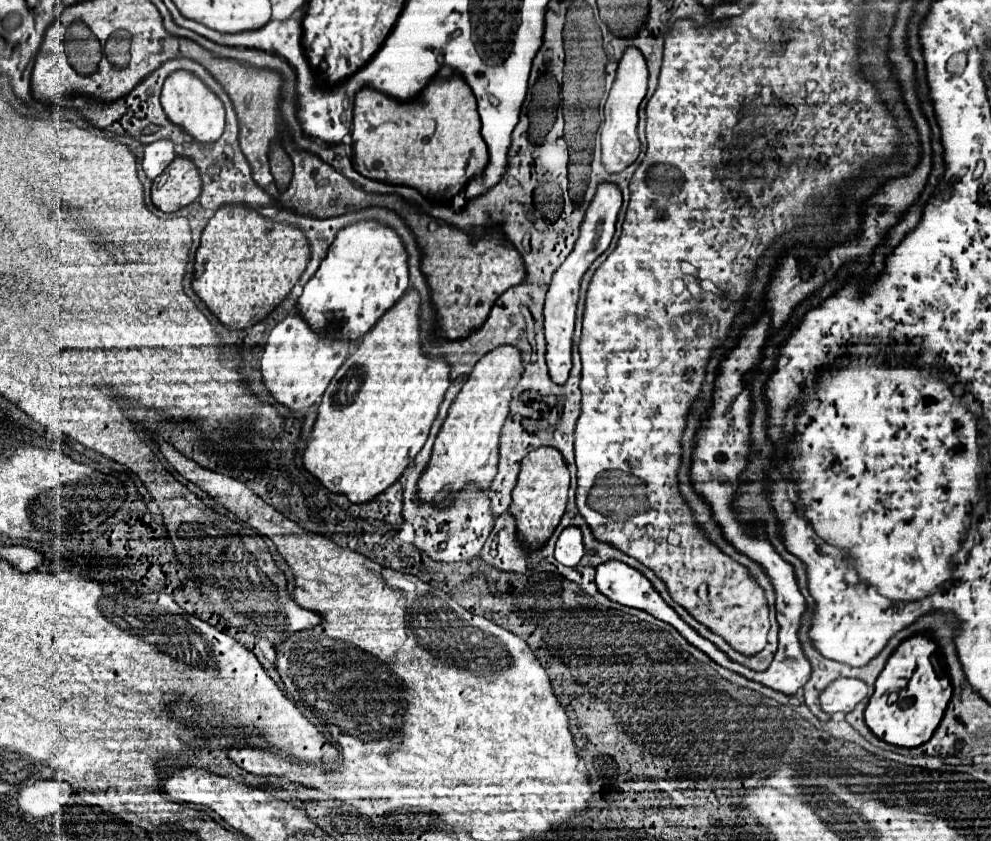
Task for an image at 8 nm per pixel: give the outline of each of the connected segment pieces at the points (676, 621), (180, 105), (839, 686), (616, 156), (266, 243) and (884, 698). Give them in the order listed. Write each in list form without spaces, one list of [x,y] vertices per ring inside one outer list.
[[[611,560],[611,562],[605,562],[605,564],[601,564],[599,568],[597,568],[597,578],[595,578],[595,584],[597,584],[597,590],[601,592],[601,594],[605,594],[609,600],[613,600],[613,602],[617,602],[617,604],[621,604],[621,606],[629,606],[629,608],[637,608],[637,610],[643,610],[643,612],[647,612],[647,614],[651,614],[651,616],[655,616],[657,620],[661,620],[661,622],[667,622],[667,624],[671,624],[689,644],[693,644],[695,648],[699,648],[701,652],[705,652],[707,656],[715,656],[715,662],[719,664],[719,666],[723,666],[723,664],[727,664],[727,656],[719,650],[719,648],[715,648],[709,640],[705,640],[705,638],[701,638],[691,626],[687,626],[677,614],[675,614],[675,610],[673,608],[669,608],[665,602],[663,602],[663,598],[653,590],[653,586],[651,586],[651,582],[643,576],[643,574],[639,574],[637,570],[633,570],[631,566],[627,566],[627,564],[623,564],[623,562],[617,562],[617,560]]]
[[[173,72],[163,86],[161,92],[161,106],[163,112],[167,114],[167,118],[183,128],[189,136],[193,136],[195,142],[203,144],[203,146],[211,146],[215,144],[225,128],[225,110],[223,104],[219,102],[219,98],[191,72]]]
[[[839,678],[833,680],[819,696],[819,706],[827,714],[851,712],[865,696],[869,696],[867,684],[857,678]]]
[[[627,48],[623,54],[617,78],[613,82],[613,88],[609,92],[607,104],[605,104],[605,122],[601,126],[601,146],[603,146],[603,166],[609,174],[617,174],[625,170],[629,164],[633,164],[641,152],[641,142],[637,136],[637,122],[639,122],[639,104],[643,102],[647,94],[647,64],[645,58],[637,48]]]
[[[221,206],[201,234],[191,288],[221,324],[245,330],[263,322],[287,298],[307,262],[309,242],[299,228],[277,224],[243,206]]]
[[[913,636],[899,644],[879,674],[873,696],[865,708],[865,722],[879,740],[901,748],[915,748],[933,736],[951,694],[953,686],[937,644],[929,636]]]

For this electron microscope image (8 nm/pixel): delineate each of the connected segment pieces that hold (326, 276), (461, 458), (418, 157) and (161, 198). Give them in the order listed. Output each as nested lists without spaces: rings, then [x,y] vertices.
[[[367,220],[345,226],[337,234],[327,258],[305,284],[295,308],[303,320],[307,320],[311,330],[323,332],[325,326],[339,328],[341,338],[355,342],[377,324],[407,288],[407,252],[401,238],[389,226]]]
[[[501,346],[485,354],[469,374],[455,402],[451,404],[447,418],[435,438],[431,458],[417,482],[417,500],[435,508],[451,506],[455,494],[467,484],[475,484],[479,490],[487,490],[497,474],[499,462],[499,438],[501,428],[509,414],[509,402],[513,388],[517,386],[523,366],[519,350],[513,346]]]
[[[439,78],[423,90],[423,94],[409,102],[397,102],[381,92],[363,88],[355,96],[355,118],[353,118],[353,162],[355,170],[371,180],[385,184],[401,184],[419,190],[425,198],[445,198],[453,192],[461,192],[469,180],[483,174],[487,166],[487,144],[481,138],[481,120],[477,114],[477,102],[471,88],[463,78]]]
[[[175,158],[167,168],[167,180],[157,190],[151,186],[151,202],[161,212],[177,212],[195,202],[201,192],[199,170],[189,158]]]

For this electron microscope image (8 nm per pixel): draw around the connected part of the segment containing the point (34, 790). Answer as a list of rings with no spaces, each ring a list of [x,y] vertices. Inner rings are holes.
[[[39,780],[31,786],[25,786],[19,792],[19,808],[35,818],[45,818],[49,814],[59,812],[69,796],[73,794],[73,788],[67,782],[57,780]]]

